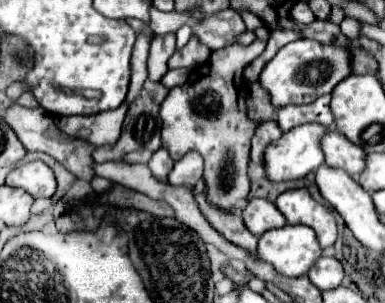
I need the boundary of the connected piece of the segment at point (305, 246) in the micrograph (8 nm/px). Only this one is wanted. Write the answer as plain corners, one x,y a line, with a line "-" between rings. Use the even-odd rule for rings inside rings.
286,224
278,230
268,230
258,240
260,260
272,264
280,274
298,278
304,276
322,256
316,234
304,224

